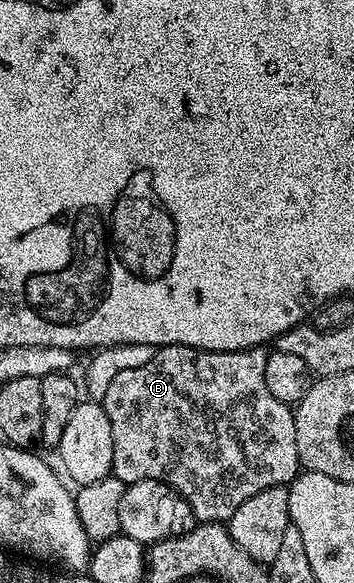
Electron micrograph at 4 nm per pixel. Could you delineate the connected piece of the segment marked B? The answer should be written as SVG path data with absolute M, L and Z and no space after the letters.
M163 346L155 349L152 360L140 368L125 368L112 379L112 384L105 392L101 403L108 416L108 424L112 424L112 474L113 477L127 484L140 480L156 480L166 482L173 490L178 490L188 500L195 519L199 523L229 523L230 517L248 500L256 496L256 492L264 492L264 488L285 486L294 481L300 473L298 449L296 448L296 424L294 410L287 403L276 400L272 392L268 392L268 384L264 384L264 364L267 351L262 346L253 346L251 350L197 350L191 346Z

